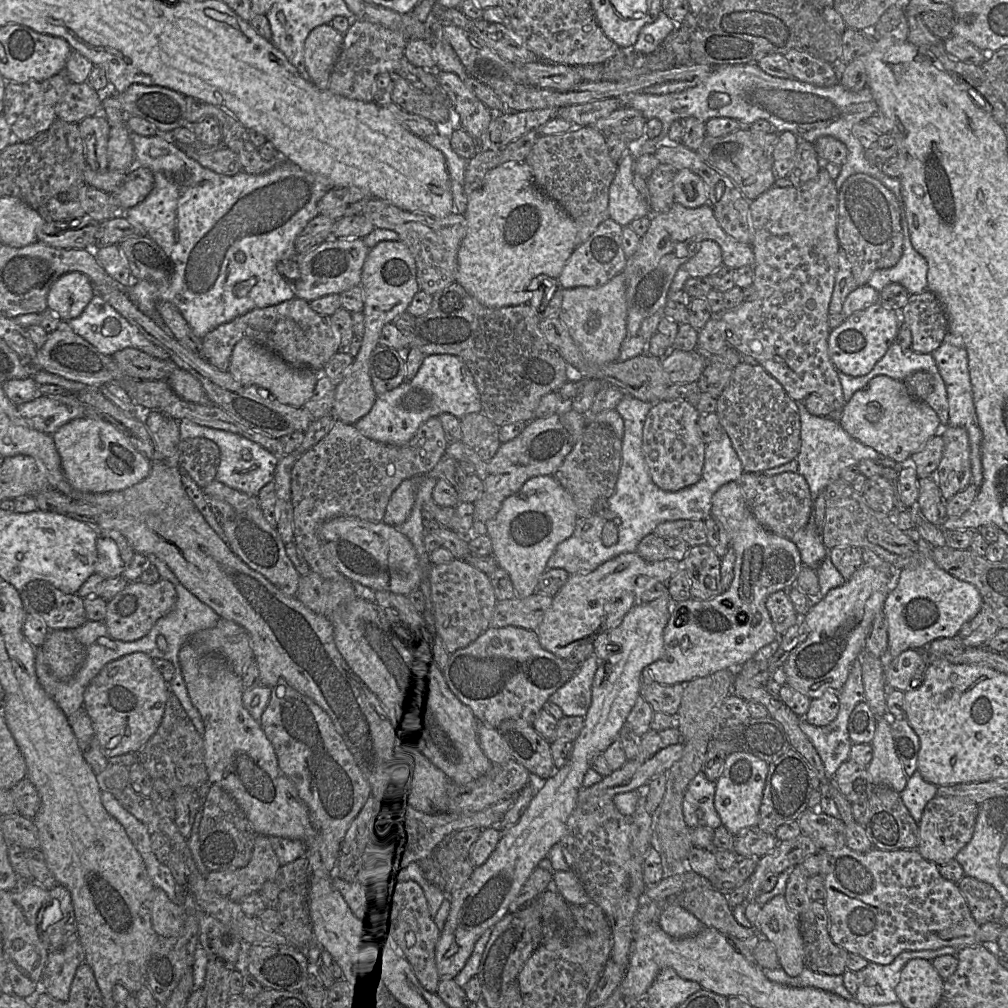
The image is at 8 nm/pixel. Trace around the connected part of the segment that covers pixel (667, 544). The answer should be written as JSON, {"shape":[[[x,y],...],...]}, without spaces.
{"shape":[[[652,532],[642,538],[636,552],[649,562],[665,559],[682,561],[689,548],[682,538],[660,537]]]}

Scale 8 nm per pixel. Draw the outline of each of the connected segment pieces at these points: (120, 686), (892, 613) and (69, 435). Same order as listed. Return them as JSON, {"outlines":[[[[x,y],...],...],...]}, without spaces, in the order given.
{"outlines":[[[[134,652],[107,663],[84,693],[84,708],[92,721],[104,756],[116,758],[126,753],[139,752],[157,731],[170,693],[169,683],[163,679],[153,659],[146,653]]],[[[918,540],[918,560],[898,571],[897,584],[884,603],[888,652],[892,658],[908,649],[926,649],[933,640],[958,636],[962,626],[980,611],[984,601],[977,588],[943,570],[932,557],[932,546]]],[[[74,419],[53,435],[63,473],[72,488],[81,493],[106,493],[125,490],[146,479],[151,461],[135,449],[129,439],[104,419]]]]}

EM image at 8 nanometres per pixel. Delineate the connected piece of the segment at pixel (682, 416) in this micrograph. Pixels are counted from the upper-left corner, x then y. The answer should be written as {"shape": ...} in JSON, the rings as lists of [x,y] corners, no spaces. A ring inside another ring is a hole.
{"shape":[[[676,399],[656,402],[646,416],[642,451],[653,482],[663,490],[678,491],[701,478],[706,444],[699,436],[699,415],[686,399]]]}

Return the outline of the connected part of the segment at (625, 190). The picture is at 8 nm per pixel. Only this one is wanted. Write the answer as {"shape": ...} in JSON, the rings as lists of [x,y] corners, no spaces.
{"shape":[[[628,147],[616,164],[616,173],[609,186],[609,218],[622,227],[652,214],[647,200],[634,186],[634,162],[635,157]]]}

